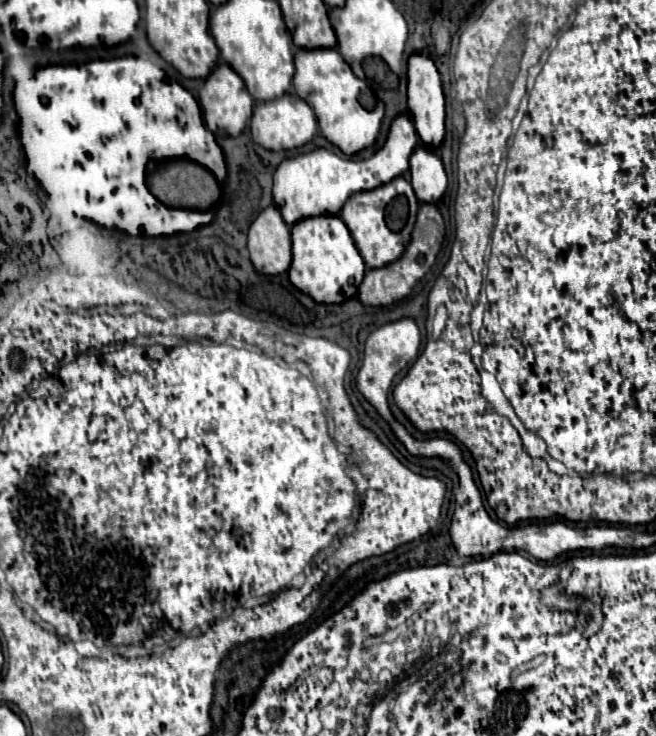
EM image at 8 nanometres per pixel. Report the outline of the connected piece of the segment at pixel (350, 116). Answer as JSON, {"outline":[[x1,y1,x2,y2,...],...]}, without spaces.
{"outline":[[299,49,295,53,295,65,297,73,293,77,295,93,307,101,319,121,321,133,337,145,345,155,355,155,367,147,371,147,377,141,377,135,381,131,383,123,383,109,367,111,359,103,359,93,367,87,365,81,357,79,345,59,339,55,337,49]]}

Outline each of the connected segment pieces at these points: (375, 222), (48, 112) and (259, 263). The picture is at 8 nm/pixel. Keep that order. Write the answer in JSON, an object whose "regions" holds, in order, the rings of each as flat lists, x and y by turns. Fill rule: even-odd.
{"regions":[[[405,177,389,181,373,191,355,193,341,209,339,217,347,225,353,235,353,241,365,261,367,269,379,269,391,265,393,261,401,259,409,241,411,231,415,225,419,203,411,199,411,183]],[[123,57,123,59,111,59,111,61,93,61,93,63,85,63,81,67,43,67,39,71,35,71,31,77,27,79,17,79,15,83,15,105,19,109,19,117,21,117,21,143,25,147,25,155,27,155,27,163,31,173,35,175,35,179,43,185,43,189,49,195,49,201,71,209,75,215,85,217,101,227,111,227,111,229,119,229,123,233,129,235,147,235,147,237,163,237,163,235,175,235,175,233,187,233,197,229,201,223,207,225,213,221,211,213,193,213,191,209,173,209,163,205,159,199,155,199,155,195,145,189,145,179,143,179,143,167,149,159,161,161,161,159,177,159,177,157,185,157,191,161,197,161,203,167,209,167,209,171,215,175,218,181,227,179,227,167,225,167,225,157,221,147,217,145,213,133,209,133,209,129,205,129,205,121,201,117,201,109,195,101,195,97,183,89,179,83,173,83,167,79,167,75,155,67,153,63,139,59,139,57]],[[275,205,259,213,251,223,247,249,253,267,265,275,281,275,291,265,291,231]]]}

